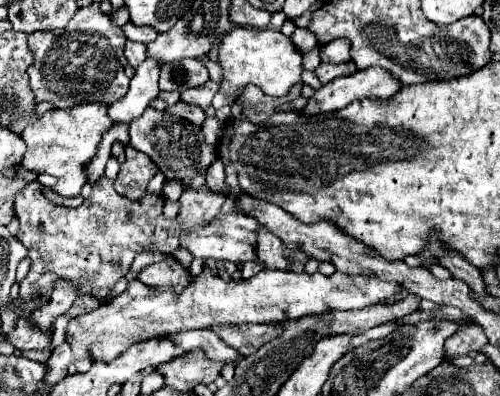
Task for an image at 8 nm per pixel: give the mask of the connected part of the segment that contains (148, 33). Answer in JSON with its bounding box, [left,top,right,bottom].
[122,22,158,44]

